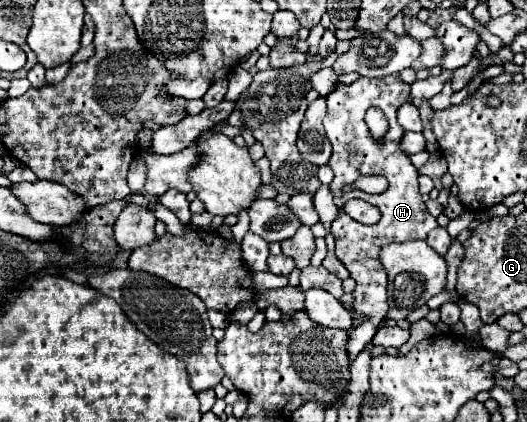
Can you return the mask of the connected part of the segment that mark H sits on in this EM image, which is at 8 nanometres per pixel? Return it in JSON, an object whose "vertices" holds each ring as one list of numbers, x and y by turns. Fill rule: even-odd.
{"vertices":[[389,75,381,79,367,79,359,77,351,85,337,85,335,91,327,95,327,115,323,119,327,139,333,145,333,155,329,161,329,167,335,173,335,179,331,183,331,191,335,197,335,205,339,207,337,219,331,223,331,235,337,243,337,259,347,267,349,275,355,279,357,287,353,291,353,311,361,313,361,317,373,321,375,325,381,323,387,317,389,305,387,305,388,277,381,261,379,251,387,243,405,243,415,239,427,239,429,231,437,227,437,219,429,215,425,201,421,199,419,185,417,185,417,171,405,153,401,153,399,143,403,137,403,129,395,119,395,113,401,103,409,99,409,85,401,81,399,75],[369,107,379,107,385,117,389,119,389,131,383,141,375,141,369,133,369,127,365,123,365,111],[379,173,389,179,389,189,381,195,369,195,363,191,349,191,343,193,341,189,345,185,351,185,361,175],[349,199,363,199,375,205,381,211,381,221,377,225,361,225,353,221,349,215,343,213,343,205]]}

